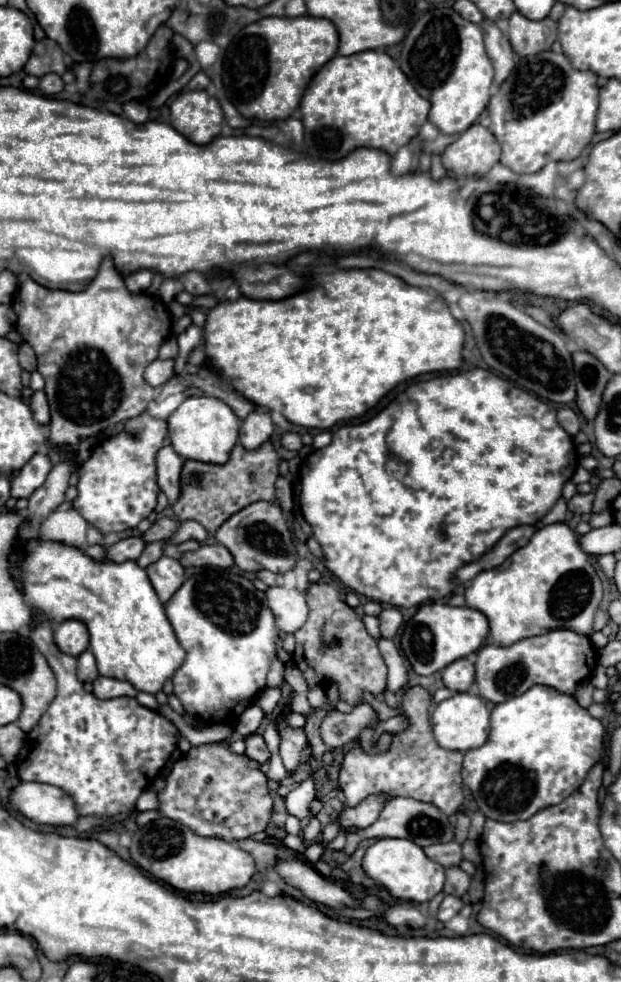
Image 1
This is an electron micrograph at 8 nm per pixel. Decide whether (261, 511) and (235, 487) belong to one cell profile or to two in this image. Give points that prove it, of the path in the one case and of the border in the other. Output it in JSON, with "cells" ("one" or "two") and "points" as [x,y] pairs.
{"cells":"two","points":[[211,537],[228,518],[231,518],[236,512],[243,510],[246,506],[259,501],[277,503]]}

